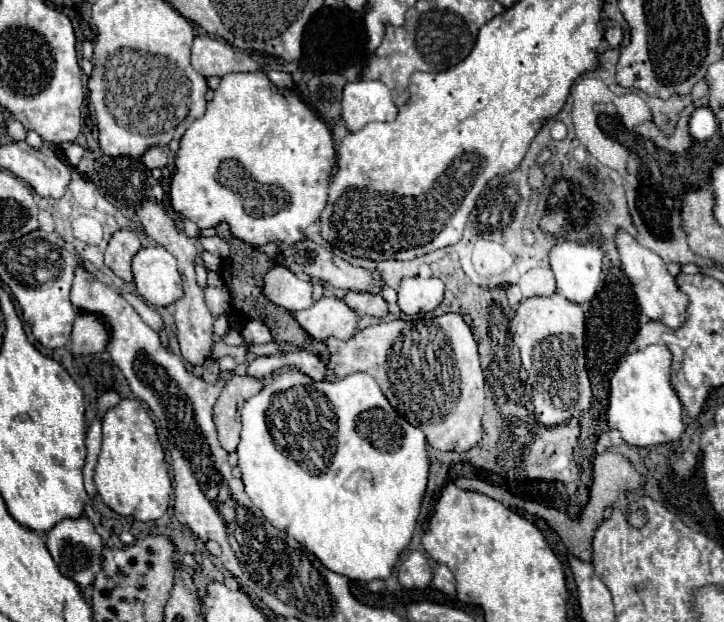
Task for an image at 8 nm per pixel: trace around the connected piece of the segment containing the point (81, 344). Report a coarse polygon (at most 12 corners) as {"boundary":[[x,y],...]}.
{"boundary":[[78,314],[68,348],[74,356],[106,350],[108,326]]}

